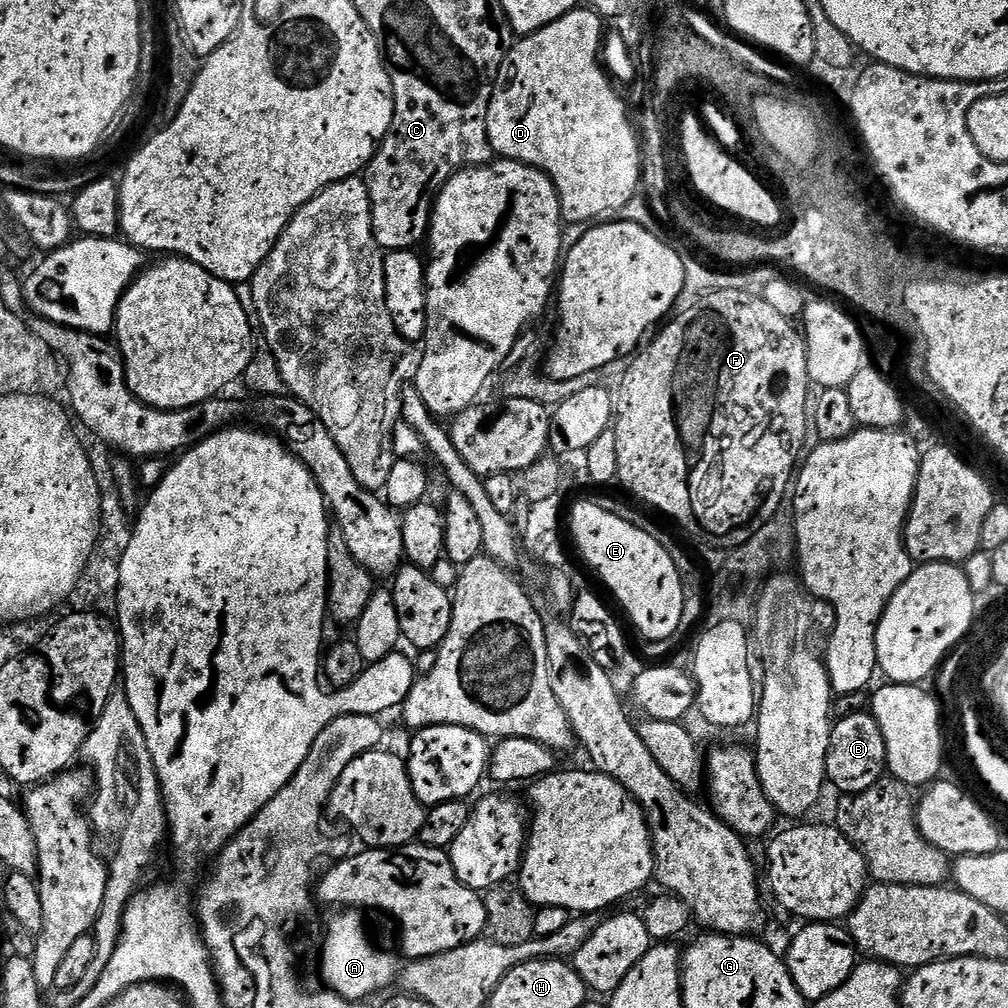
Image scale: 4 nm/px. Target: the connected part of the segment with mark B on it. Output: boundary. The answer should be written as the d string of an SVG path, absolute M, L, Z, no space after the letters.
M867 711L852 713L849 717L839 718L833 723L825 766L827 779L840 794L870 790L870 786L885 779L887 762L886 742L882 738L882 730L876 719Z

